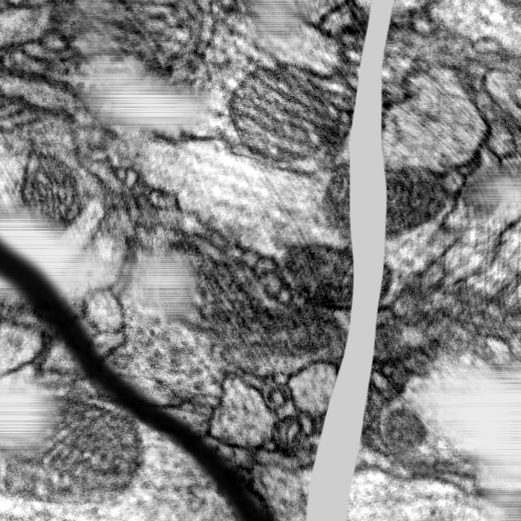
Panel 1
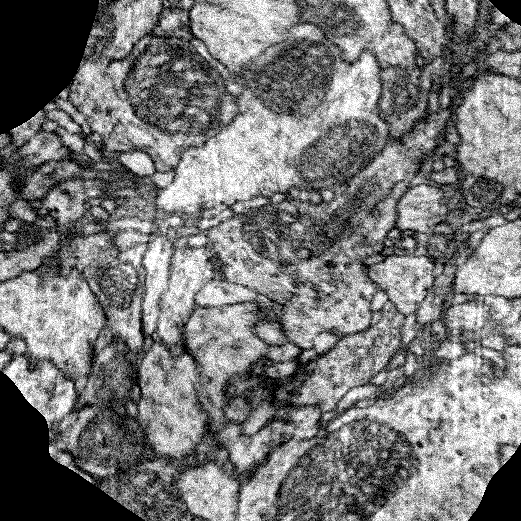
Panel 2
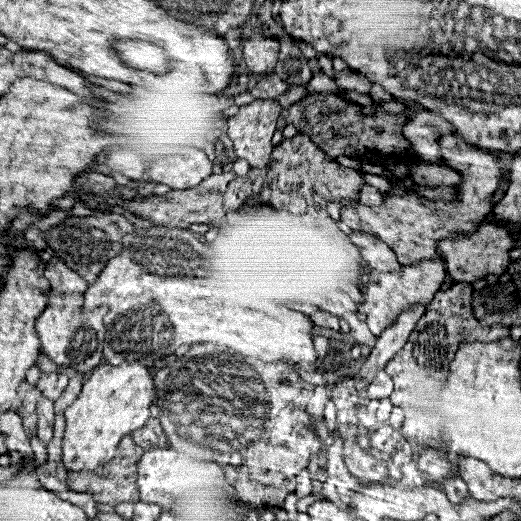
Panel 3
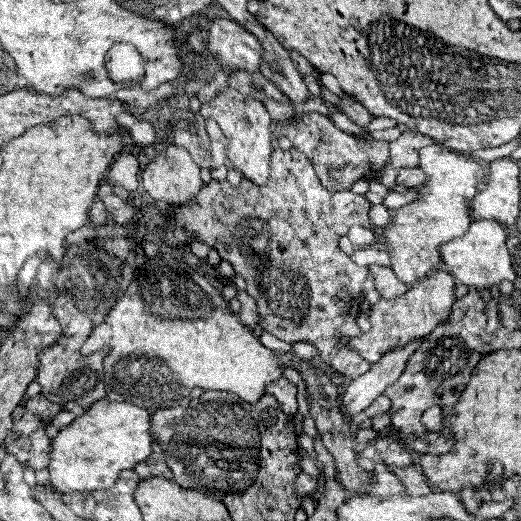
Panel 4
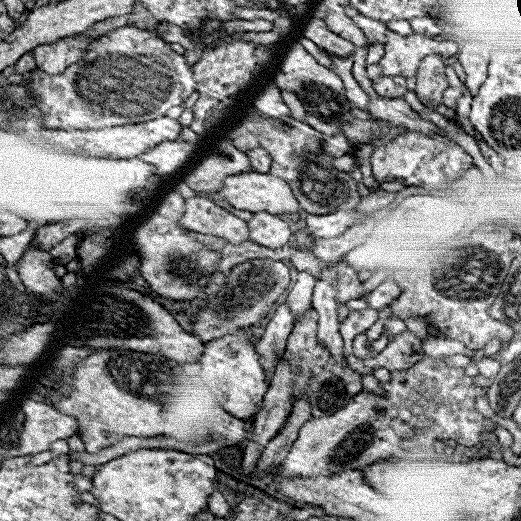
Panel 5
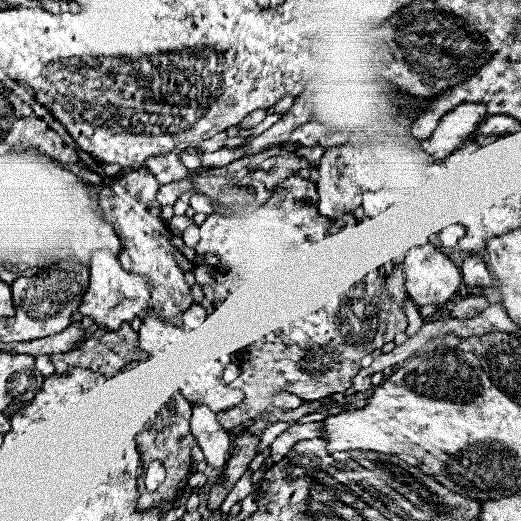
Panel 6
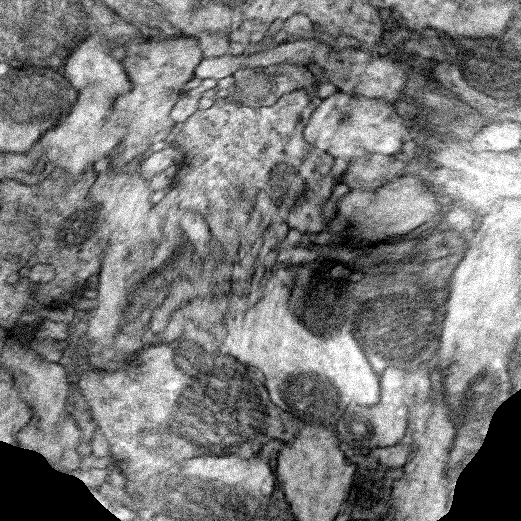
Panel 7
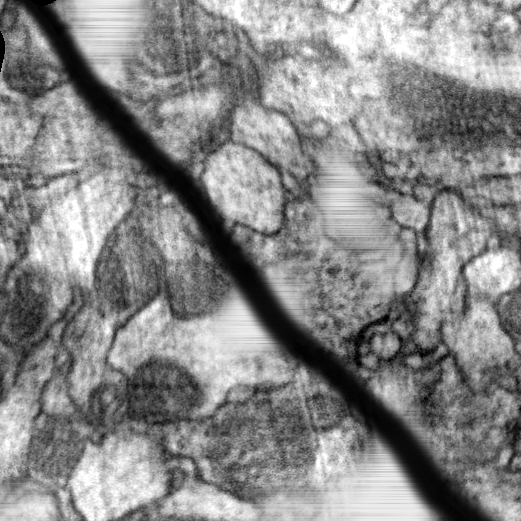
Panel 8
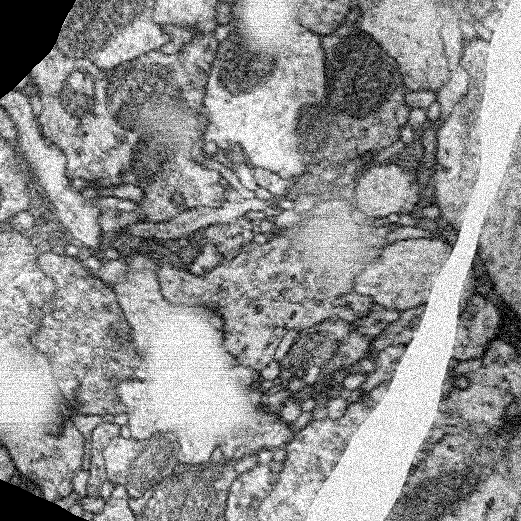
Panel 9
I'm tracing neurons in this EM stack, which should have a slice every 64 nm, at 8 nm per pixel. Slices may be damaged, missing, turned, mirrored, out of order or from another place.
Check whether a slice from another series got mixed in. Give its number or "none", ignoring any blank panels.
5

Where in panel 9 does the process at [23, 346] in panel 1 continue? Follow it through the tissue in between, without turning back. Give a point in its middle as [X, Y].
[197, 439]

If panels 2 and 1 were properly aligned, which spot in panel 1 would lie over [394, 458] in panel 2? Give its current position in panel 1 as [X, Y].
[107, 476]

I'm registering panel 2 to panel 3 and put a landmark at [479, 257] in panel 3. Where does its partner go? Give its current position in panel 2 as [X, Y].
[159, 390]

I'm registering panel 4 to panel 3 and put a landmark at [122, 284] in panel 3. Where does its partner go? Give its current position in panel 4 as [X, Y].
[129, 323]

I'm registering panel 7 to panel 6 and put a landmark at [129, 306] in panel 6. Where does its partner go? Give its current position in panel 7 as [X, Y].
[101, 141]

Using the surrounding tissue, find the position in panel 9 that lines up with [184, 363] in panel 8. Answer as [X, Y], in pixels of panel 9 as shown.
[259, 96]

